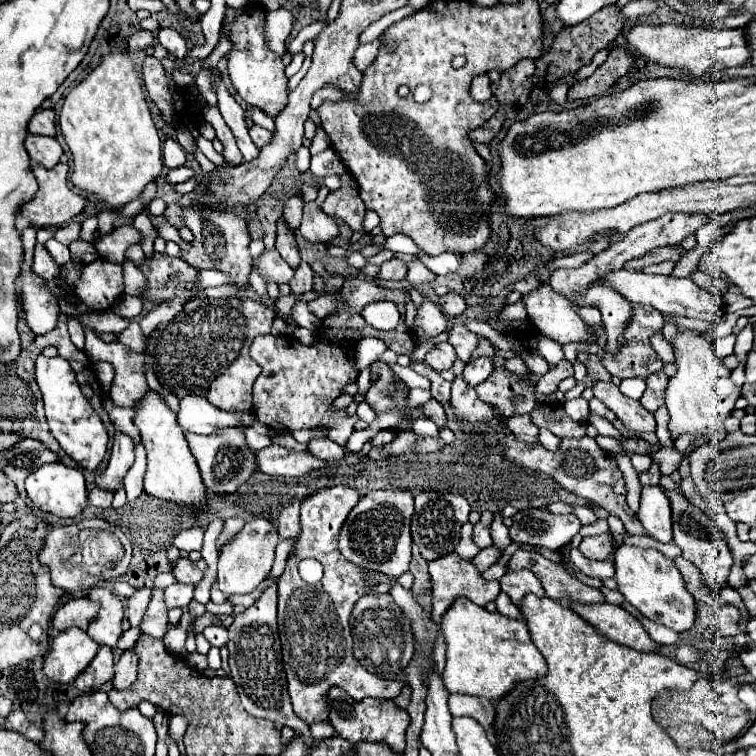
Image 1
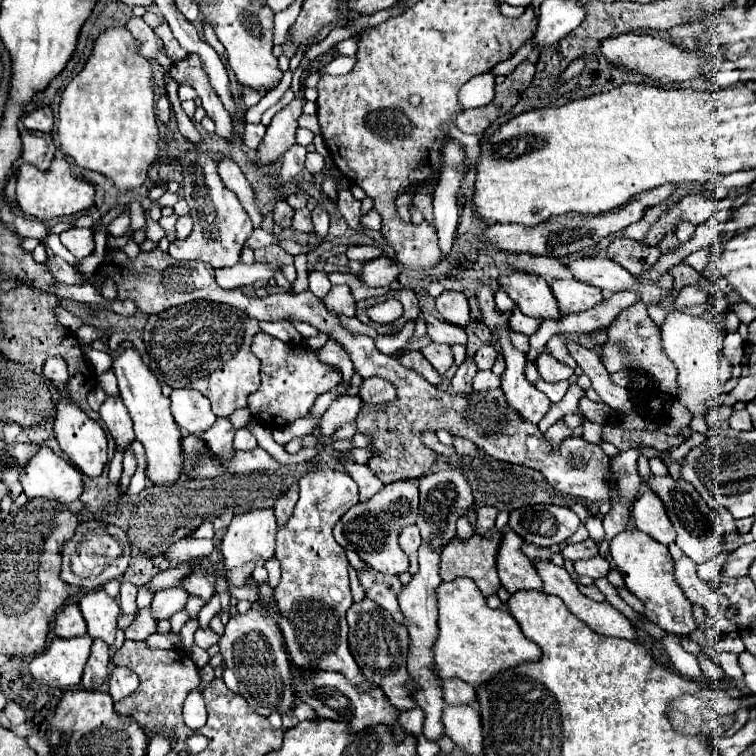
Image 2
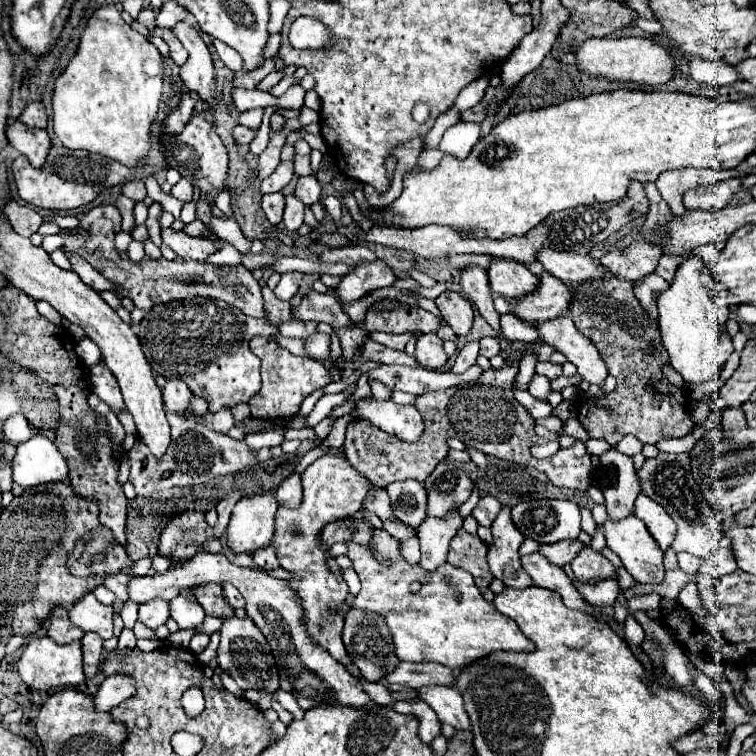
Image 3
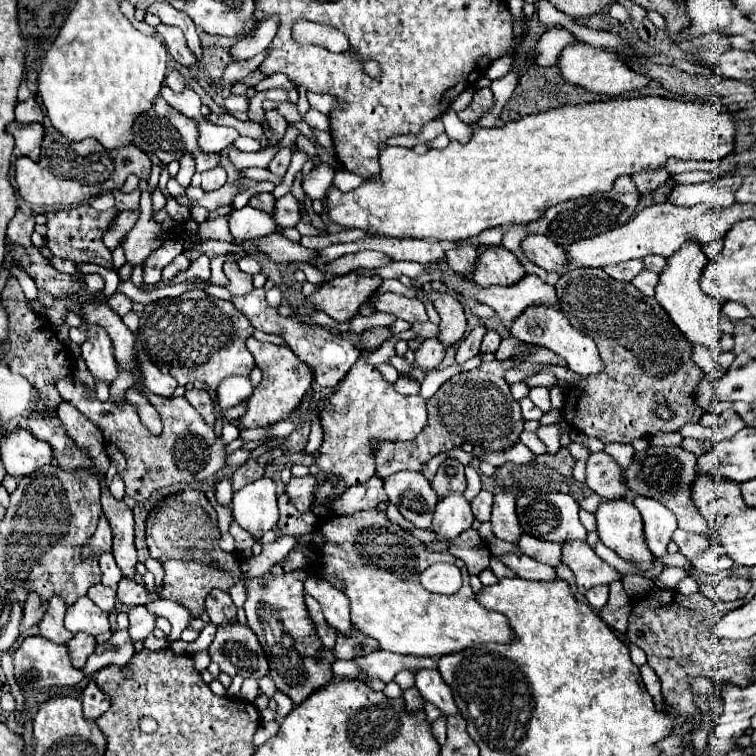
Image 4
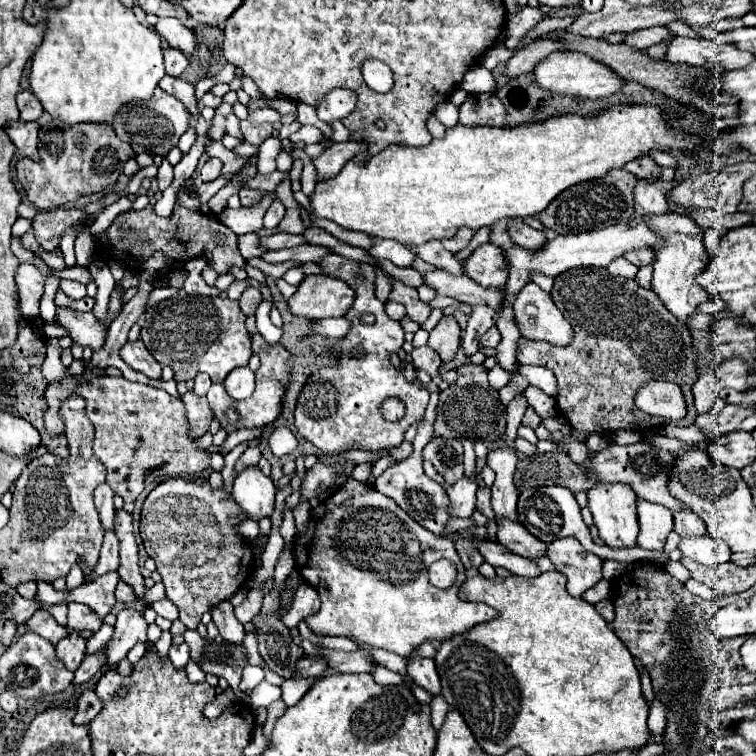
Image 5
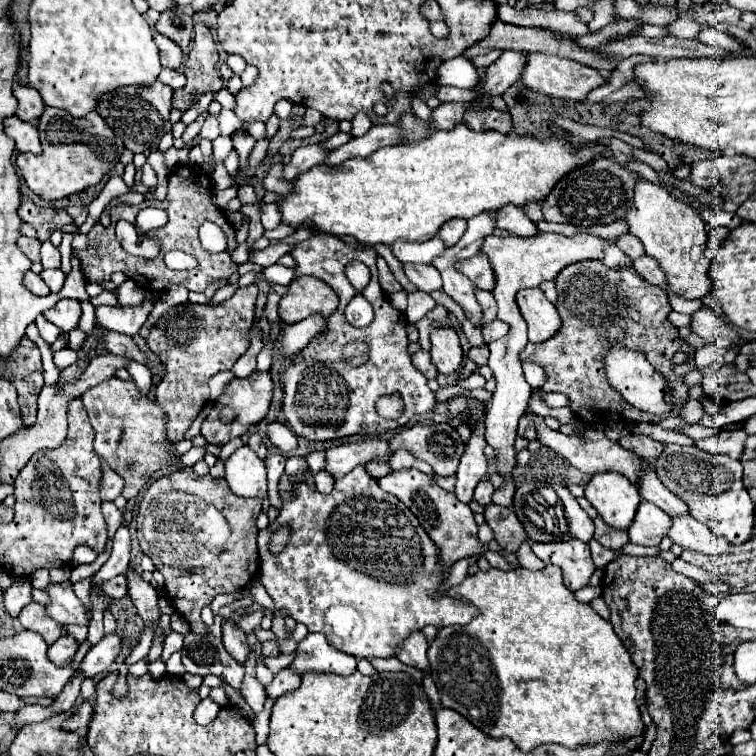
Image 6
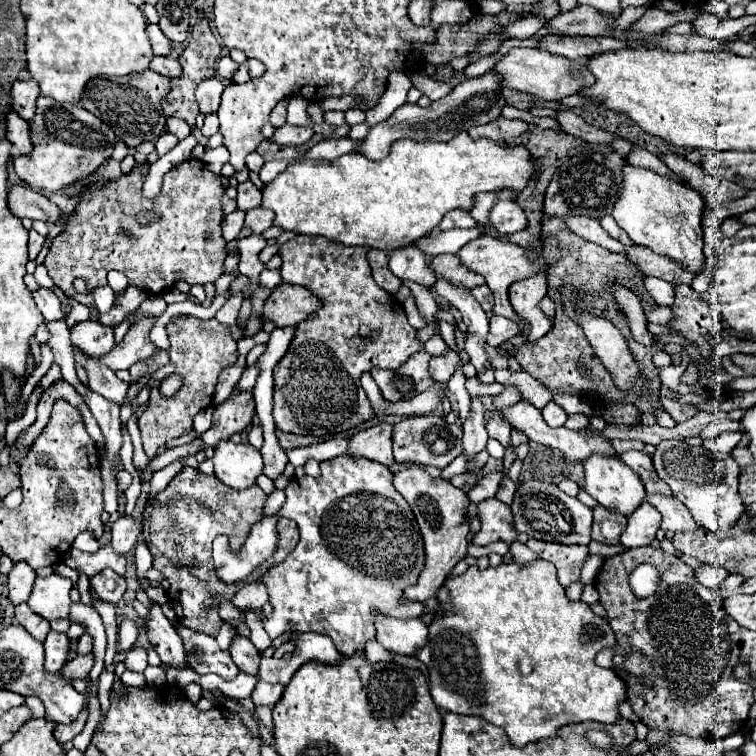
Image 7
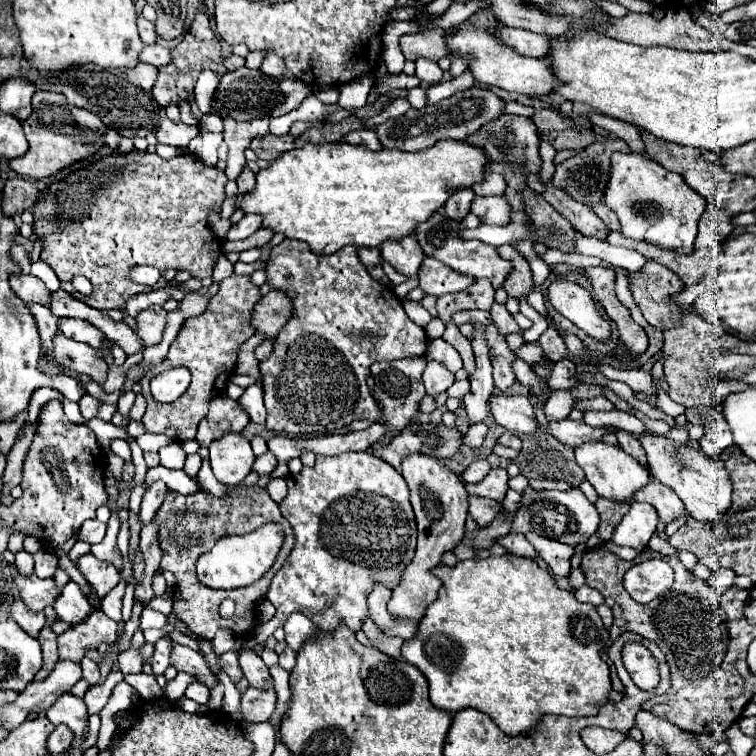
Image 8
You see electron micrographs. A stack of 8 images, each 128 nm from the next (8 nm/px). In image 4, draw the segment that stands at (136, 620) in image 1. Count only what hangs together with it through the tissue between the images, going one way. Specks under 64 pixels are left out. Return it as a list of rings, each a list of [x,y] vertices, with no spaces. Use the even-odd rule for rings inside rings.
[[[112,552],[100,556],[100,570],[102,570],[102,584],[106,584],[106,586],[110,586],[112,590],[116,590],[120,578],[122,578],[124,574],[122,574],[122,570],[116,566]]]

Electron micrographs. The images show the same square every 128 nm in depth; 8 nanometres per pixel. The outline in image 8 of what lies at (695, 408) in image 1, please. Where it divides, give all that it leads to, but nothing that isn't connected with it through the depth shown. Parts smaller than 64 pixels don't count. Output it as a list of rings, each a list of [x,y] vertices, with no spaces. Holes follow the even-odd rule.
[[[632,152],[612,154],[612,174],[604,192],[604,202],[618,216],[624,236],[682,254],[694,250],[698,218],[706,208],[704,198],[694,192],[682,176]]]

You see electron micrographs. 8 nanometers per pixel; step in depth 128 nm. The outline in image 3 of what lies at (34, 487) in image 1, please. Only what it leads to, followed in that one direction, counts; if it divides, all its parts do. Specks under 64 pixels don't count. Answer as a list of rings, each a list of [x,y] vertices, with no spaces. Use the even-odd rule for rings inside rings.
[[[44,436],[18,444],[14,456],[14,482],[22,488],[62,482],[68,478],[68,464],[58,448]]]

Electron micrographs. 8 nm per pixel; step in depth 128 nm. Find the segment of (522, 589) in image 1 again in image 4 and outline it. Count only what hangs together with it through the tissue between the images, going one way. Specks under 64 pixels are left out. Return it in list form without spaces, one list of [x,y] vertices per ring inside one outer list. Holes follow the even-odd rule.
[[[500,492],[494,496],[494,508],[492,508],[492,532],[496,538],[506,540],[506,542],[518,542],[522,536],[522,528],[516,518],[516,508],[514,508],[514,498],[508,496],[506,492]],[[492,556],[492,560],[490,560],[490,570],[496,574],[496,578],[516,578],[516,572],[512,568],[508,568],[506,564],[502,564],[496,556]]]

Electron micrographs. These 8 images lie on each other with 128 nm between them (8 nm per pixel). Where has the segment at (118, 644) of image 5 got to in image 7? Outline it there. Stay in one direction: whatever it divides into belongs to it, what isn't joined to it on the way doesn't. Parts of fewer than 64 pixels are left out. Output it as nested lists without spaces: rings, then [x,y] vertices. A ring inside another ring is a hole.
[[[86,654],[86,656],[76,656],[72,662],[66,662],[64,668],[60,670],[60,674],[66,680],[74,680],[74,678],[86,678],[90,674],[94,666],[94,654]]]

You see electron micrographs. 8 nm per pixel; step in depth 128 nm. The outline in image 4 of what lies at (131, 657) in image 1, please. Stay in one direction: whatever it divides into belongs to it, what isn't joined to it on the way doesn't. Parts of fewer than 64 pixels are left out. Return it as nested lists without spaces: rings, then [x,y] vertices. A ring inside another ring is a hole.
[[[90,680],[82,692],[82,706],[84,706],[84,716],[96,720],[110,708],[110,696],[102,692],[94,680]]]

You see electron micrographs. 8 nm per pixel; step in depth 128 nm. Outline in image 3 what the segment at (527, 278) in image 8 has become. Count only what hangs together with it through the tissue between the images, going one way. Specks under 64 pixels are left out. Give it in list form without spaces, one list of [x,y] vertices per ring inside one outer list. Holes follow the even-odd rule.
[[[560,316],[556,320],[540,322],[538,334],[544,344],[558,348],[578,368],[578,374],[586,382],[596,386],[604,384],[608,376],[606,364],[604,360],[600,360],[596,346],[576,330],[570,316]]]

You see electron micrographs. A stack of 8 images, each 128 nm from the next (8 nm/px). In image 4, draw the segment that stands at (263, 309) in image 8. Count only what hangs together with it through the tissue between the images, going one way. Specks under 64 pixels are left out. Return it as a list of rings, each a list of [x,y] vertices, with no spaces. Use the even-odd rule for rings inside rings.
[[[352,272],[318,286],[316,294],[308,296],[308,302],[312,302],[316,310],[326,312],[336,322],[346,322],[378,290],[380,284],[382,278],[378,274],[364,276]]]

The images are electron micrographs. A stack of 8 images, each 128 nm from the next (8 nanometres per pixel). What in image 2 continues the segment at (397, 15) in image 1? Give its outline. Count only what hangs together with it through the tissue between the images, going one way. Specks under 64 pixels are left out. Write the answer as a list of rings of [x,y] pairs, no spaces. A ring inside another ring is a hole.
[[[352,36],[348,40],[342,40],[338,46],[338,52],[342,52],[342,56],[354,56],[358,52],[358,36]]]

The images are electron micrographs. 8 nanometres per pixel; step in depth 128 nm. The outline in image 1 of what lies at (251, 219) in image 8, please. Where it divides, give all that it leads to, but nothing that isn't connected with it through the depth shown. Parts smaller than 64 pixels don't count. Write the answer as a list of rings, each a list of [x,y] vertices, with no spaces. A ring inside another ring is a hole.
[[[304,202],[300,234],[312,244],[330,244],[340,236],[340,226],[332,216],[324,214],[316,202]]]

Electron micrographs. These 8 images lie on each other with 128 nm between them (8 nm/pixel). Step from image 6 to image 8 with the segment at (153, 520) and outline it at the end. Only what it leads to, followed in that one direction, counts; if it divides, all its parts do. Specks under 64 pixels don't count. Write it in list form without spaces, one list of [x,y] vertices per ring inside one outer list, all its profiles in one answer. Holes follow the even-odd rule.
[[[232,486],[228,488],[228,494],[222,498],[214,498],[210,494],[196,494],[192,498],[184,494],[170,492],[166,494],[162,506],[156,512],[156,524],[158,524],[158,542],[162,548],[162,570],[170,570],[176,576],[176,590],[172,594],[174,600],[174,614],[198,636],[202,638],[214,638],[218,628],[230,628],[234,630],[240,638],[248,638],[256,626],[256,616],[254,616],[254,606],[260,598],[266,596],[268,584],[274,576],[276,570],[286,562],[292,546],[294,546],[294,530],[288,524],[288,520],[280,514],[278,504],[270,498],[266,488],[258,486]],[[266,522],[278,522],[284,528],[286,540],[284,546],[274,562],[274,566],[254,584],[236,588],[236,590],[212,590],[204,586],[196,578],[196,560],[208,552],[214,546],[214,540],[224,534],[248,534],[260,524]]]

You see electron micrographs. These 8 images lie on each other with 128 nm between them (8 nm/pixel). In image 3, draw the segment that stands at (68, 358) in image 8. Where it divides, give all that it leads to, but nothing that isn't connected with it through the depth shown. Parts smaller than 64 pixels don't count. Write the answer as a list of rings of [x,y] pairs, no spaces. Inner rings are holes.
[[[166,412],[166,416],[172,426],[172,444],[164,454],[164,460],[156,460],[140,440],[136,442],[136,450],[130,450],[130,482],[134,484],[138,496],[148,496],[156,490],[174,486],[202,484],[216,476],[234,474],[260,462],[256,458],[256,452],[248,448],[246,442],[232,440],[230,436],[220,436],[218,432],[212,432],[212,428],[192,424],[192,420],[184,420],[184,416],[176,416],[174,412]]]

